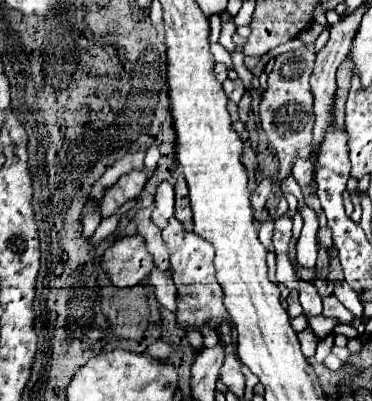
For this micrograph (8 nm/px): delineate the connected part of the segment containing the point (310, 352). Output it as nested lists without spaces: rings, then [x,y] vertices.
[[[307,327],[305,331],[301,331],[299,333],[299,343],[301,343],[301,351],[303,351],[303,355],[306,359],[311,359],[315,355],[315,349],[317,349],[317,345],[319,345],[319,337],[313,333],[313,329],[311,327]]]

